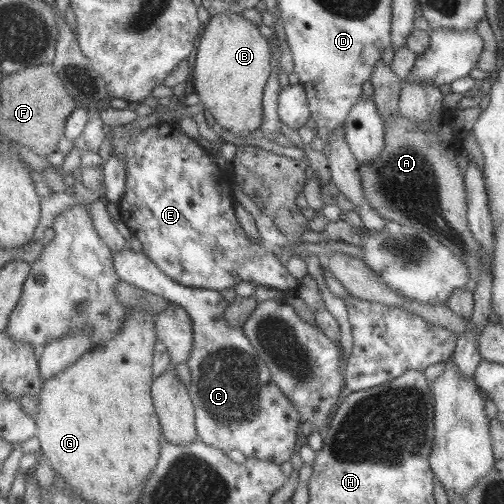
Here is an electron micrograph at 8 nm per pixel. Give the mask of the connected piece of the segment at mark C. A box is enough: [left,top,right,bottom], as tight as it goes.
[112,248,300,465]

